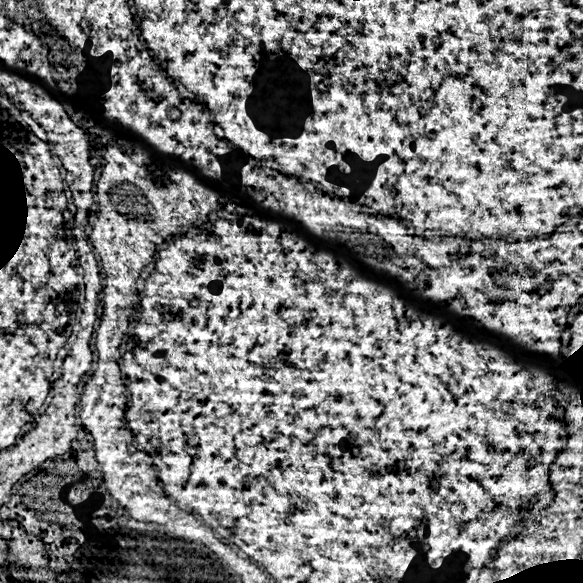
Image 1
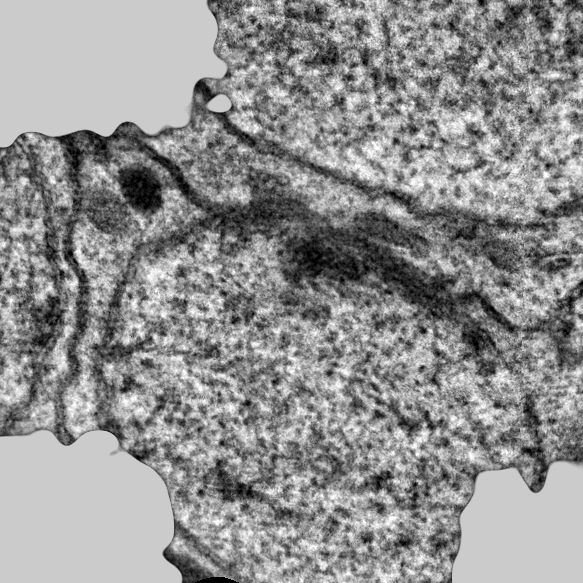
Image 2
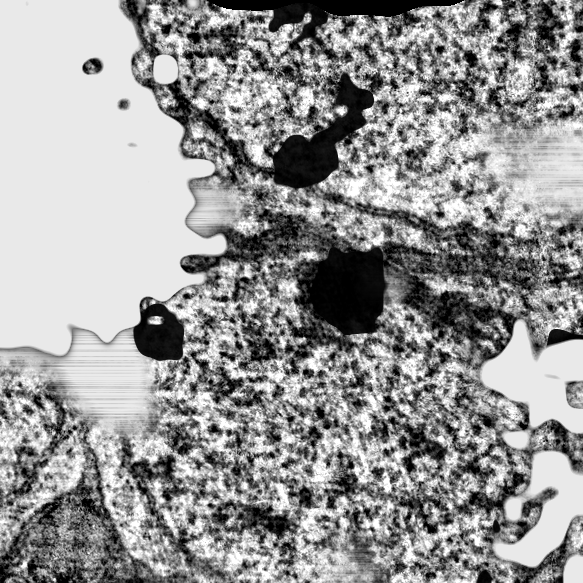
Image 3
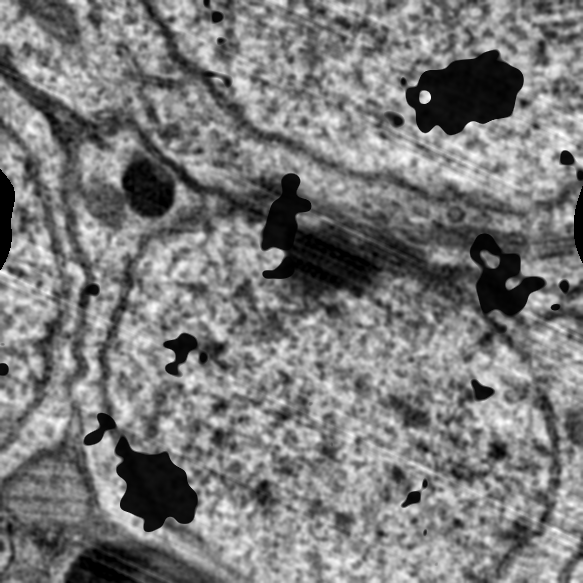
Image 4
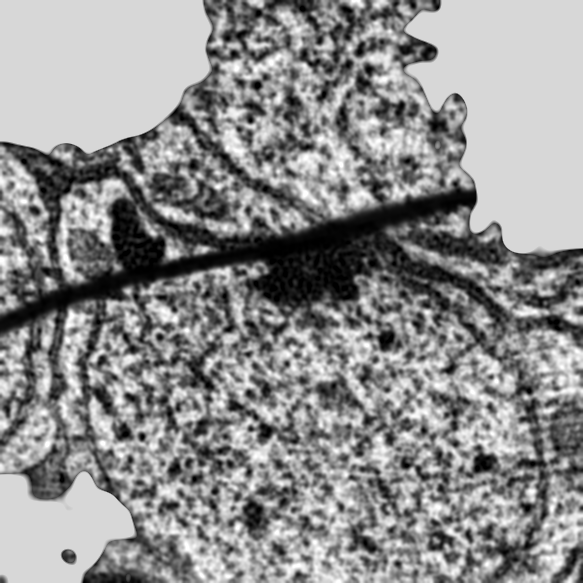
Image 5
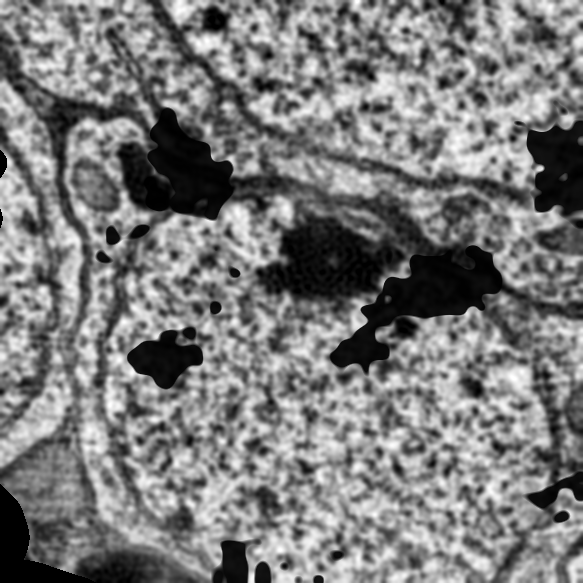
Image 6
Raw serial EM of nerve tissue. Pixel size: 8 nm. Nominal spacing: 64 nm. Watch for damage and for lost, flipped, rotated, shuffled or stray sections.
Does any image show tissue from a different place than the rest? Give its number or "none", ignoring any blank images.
none

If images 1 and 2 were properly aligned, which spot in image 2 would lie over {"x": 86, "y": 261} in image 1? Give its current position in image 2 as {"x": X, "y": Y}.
{"x": 68, "y": 276}

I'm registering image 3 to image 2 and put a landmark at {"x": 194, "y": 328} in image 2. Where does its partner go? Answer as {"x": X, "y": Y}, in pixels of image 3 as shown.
{"x": 217, "y": 365}

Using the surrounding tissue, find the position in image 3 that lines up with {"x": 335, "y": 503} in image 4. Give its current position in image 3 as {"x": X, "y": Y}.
{"x": 354, "y": 535}

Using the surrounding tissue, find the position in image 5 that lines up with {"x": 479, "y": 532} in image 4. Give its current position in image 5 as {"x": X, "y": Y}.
{"x": 467, "y": 548}

